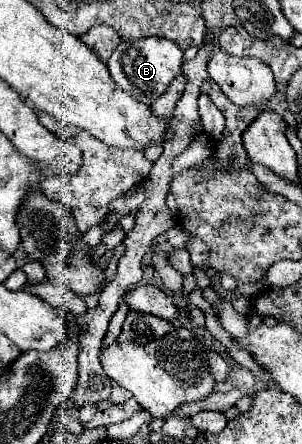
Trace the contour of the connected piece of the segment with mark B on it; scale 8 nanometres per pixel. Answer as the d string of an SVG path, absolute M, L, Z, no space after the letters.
M146 37L136 41L122 41L112 53L108 69L114 83L120 89L132 93L136 101L152 105L164 93L164 89L168 89L168 85L182 73L182 63L184 63L184 53L174 41L162 37Z

